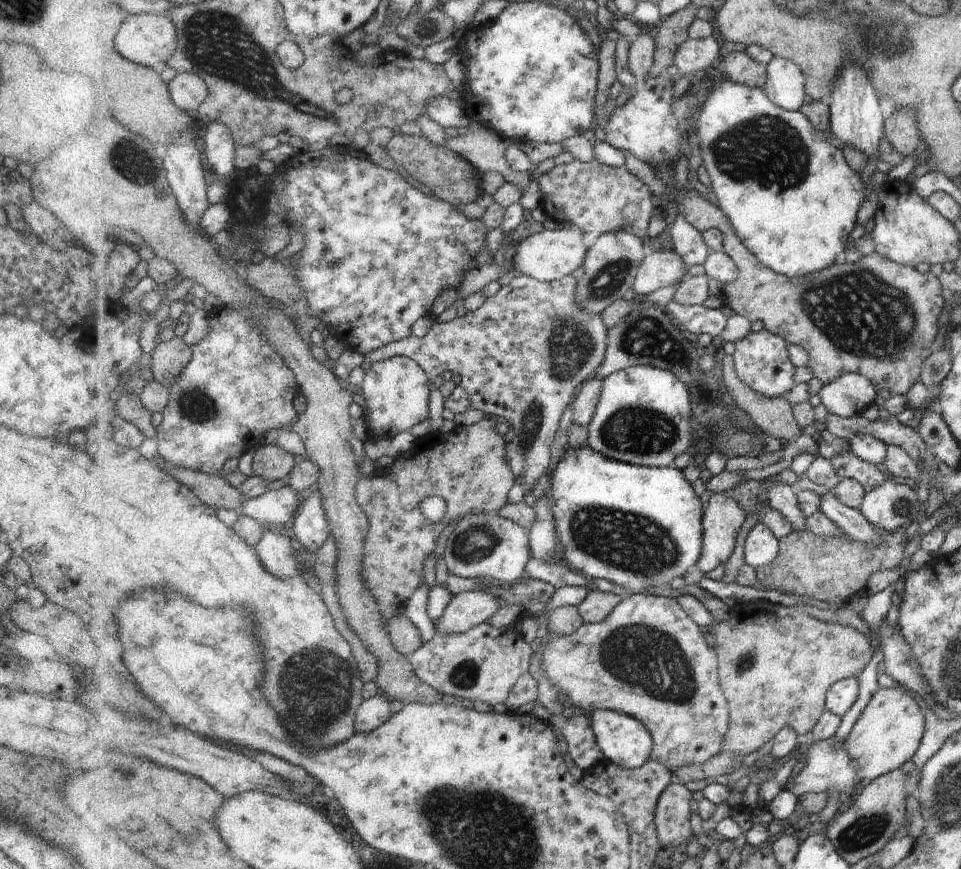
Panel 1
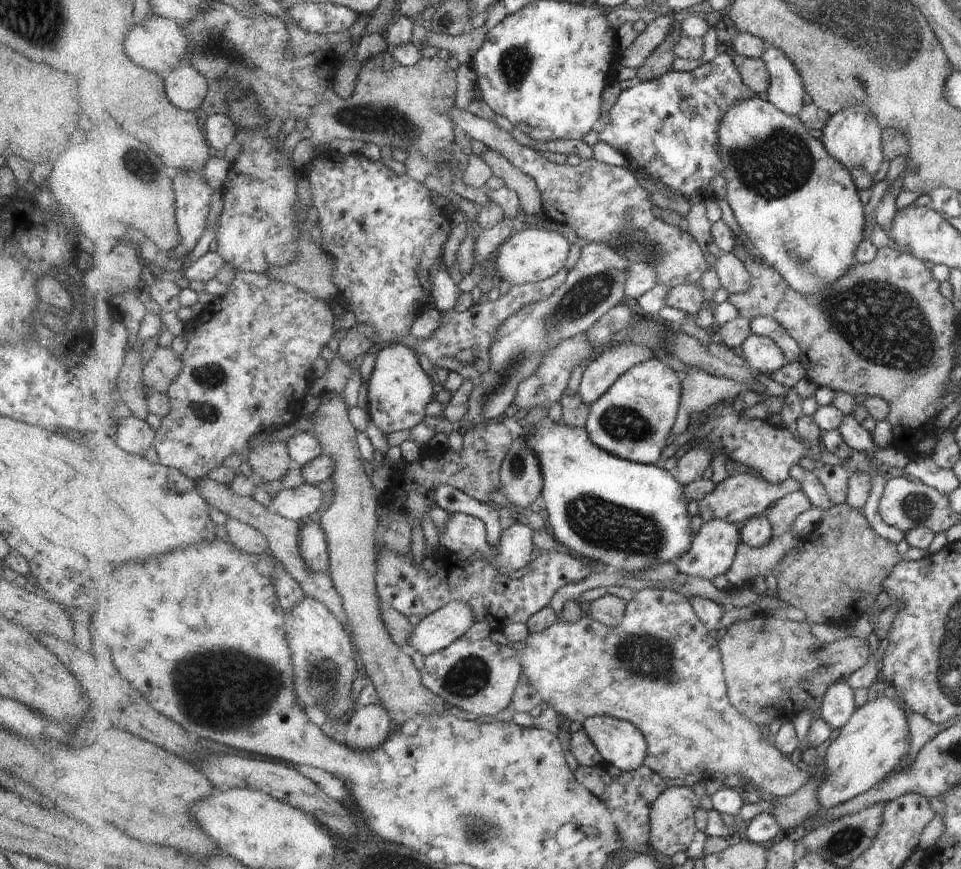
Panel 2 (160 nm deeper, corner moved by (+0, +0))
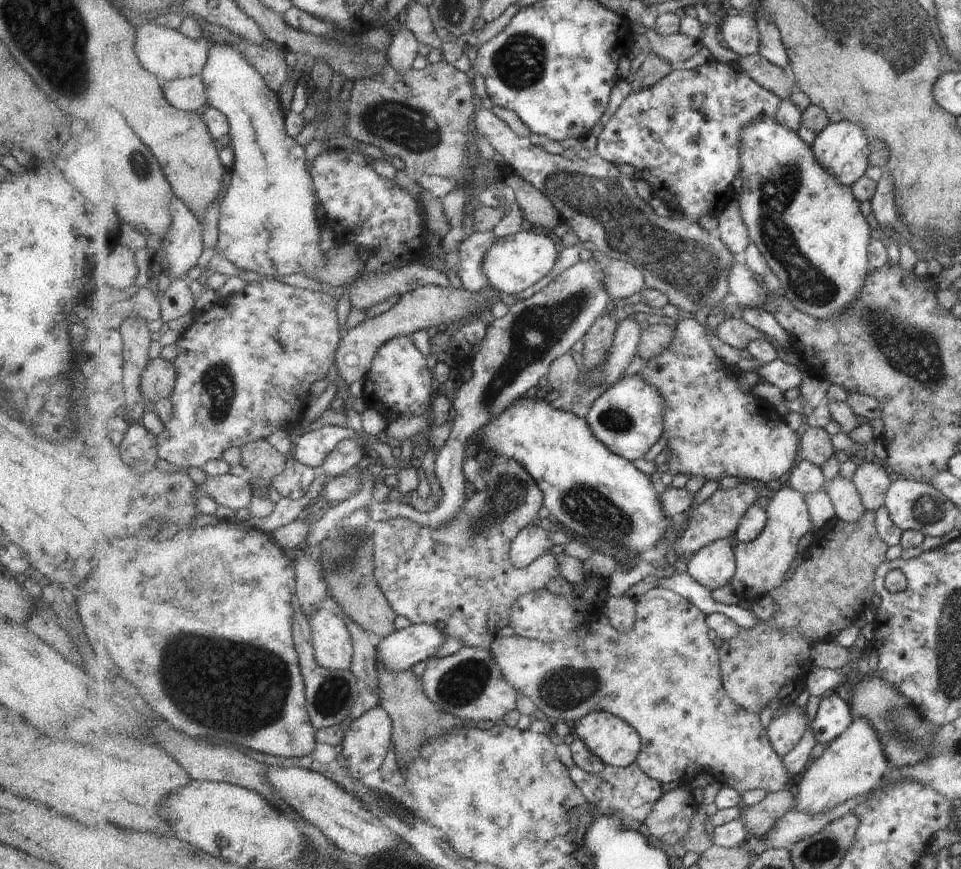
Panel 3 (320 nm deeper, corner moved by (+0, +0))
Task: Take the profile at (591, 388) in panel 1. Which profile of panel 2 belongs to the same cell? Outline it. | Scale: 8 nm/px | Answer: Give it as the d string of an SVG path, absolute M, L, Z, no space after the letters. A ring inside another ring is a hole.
M623 341L603 348L584 368L579 385L581 398L589 406L595 404L626 372L652 358L653 350L635 343Z

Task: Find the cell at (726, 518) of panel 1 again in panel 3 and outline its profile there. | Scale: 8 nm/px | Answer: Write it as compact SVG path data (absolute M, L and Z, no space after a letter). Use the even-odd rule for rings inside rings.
M734 538L709 543L687 564L687 572L709 590L730 584L737 571Z

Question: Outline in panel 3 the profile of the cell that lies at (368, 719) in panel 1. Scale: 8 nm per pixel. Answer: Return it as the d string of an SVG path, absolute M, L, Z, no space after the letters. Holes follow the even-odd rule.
M382 706L355 719L341 742L348 770L359 778L377 772L389 754L393 733L392 718Z

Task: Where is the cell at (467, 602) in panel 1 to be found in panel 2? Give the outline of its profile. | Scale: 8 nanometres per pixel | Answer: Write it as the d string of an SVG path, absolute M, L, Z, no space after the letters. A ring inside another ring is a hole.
M449 603L436 613L420 619L409 637L409 644L425 657L434 655L461 639L475 620L467 603Z

